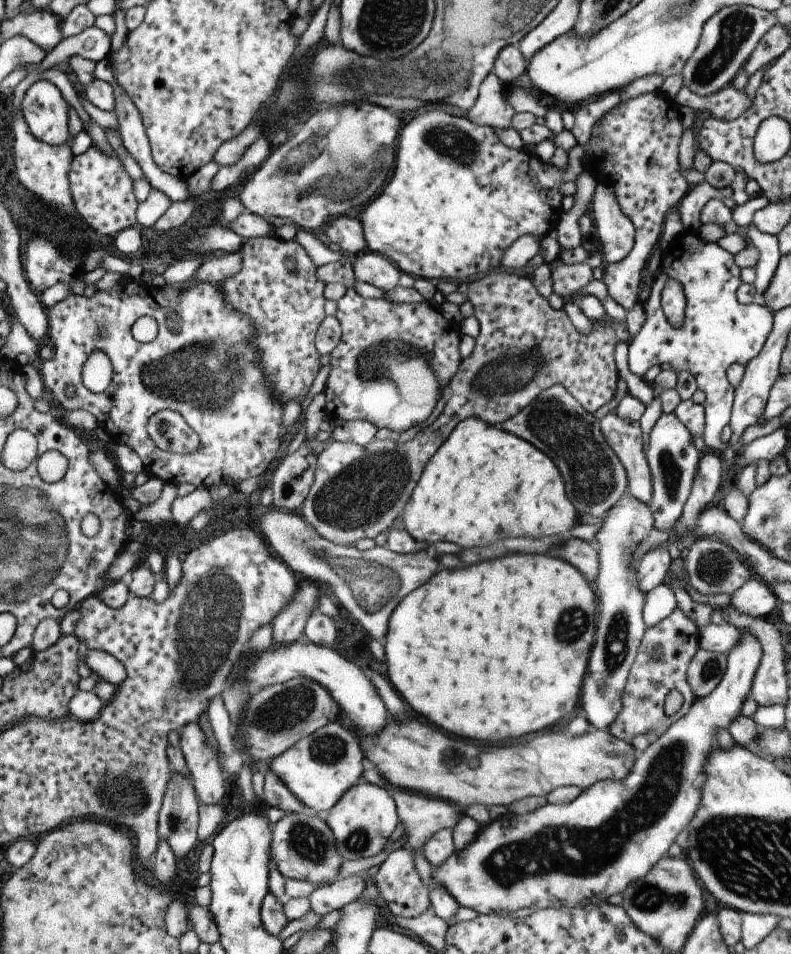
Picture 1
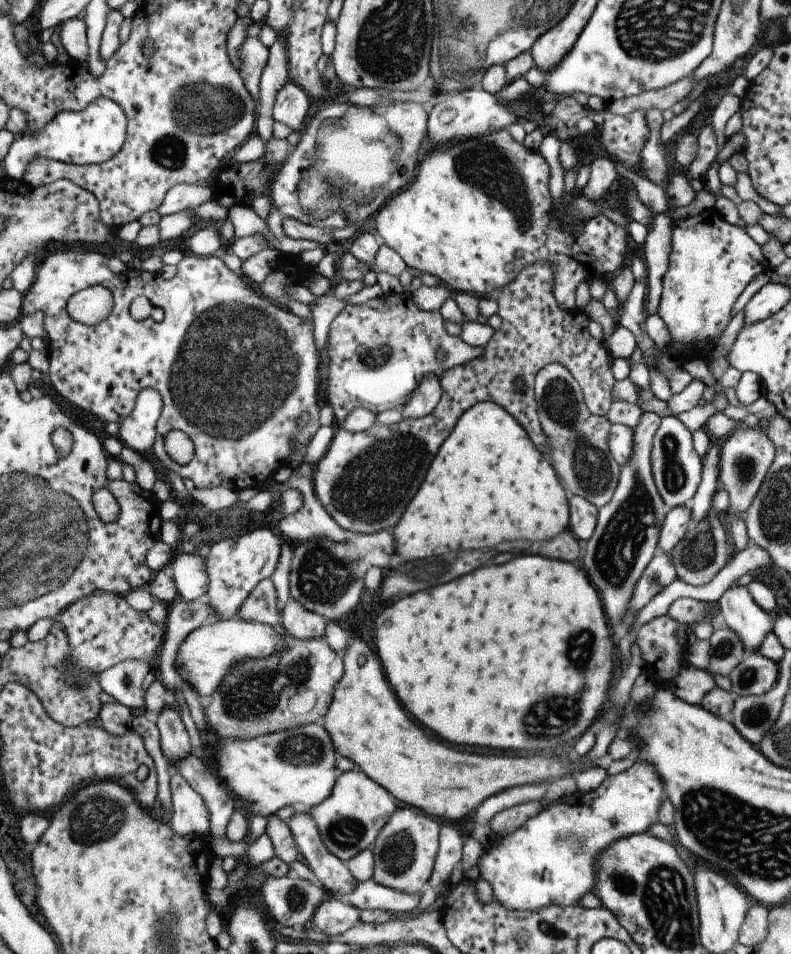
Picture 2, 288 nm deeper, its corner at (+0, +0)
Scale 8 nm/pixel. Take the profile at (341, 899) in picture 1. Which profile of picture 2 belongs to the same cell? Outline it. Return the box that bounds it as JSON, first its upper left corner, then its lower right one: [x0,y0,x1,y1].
[373,808,443,894]

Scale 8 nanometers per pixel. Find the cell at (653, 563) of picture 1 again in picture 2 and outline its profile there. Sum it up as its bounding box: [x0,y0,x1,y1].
[659,504,693,552]

